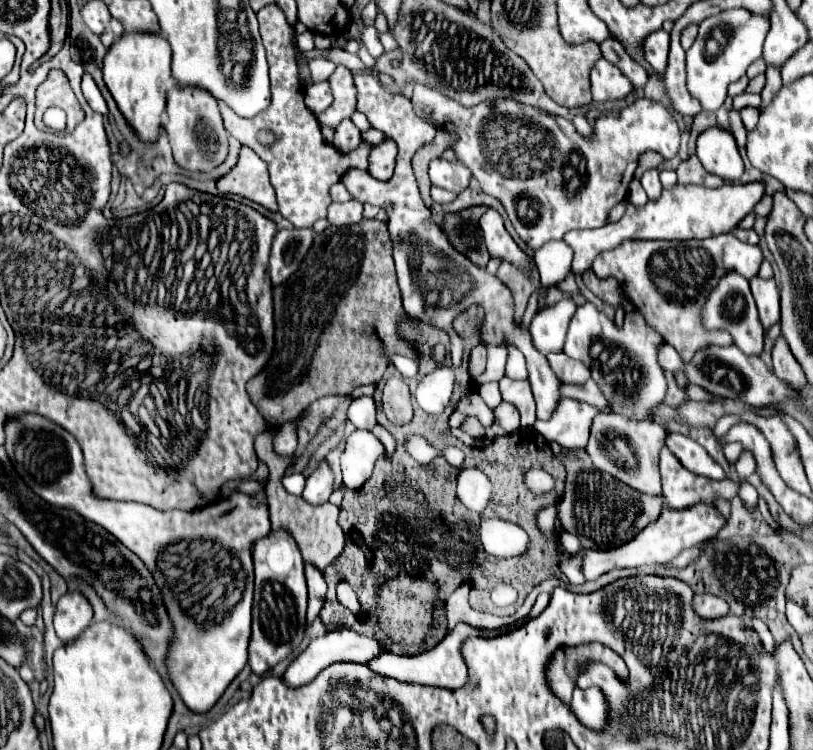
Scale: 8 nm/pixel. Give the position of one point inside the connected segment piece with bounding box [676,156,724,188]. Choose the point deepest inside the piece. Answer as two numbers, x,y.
690,171

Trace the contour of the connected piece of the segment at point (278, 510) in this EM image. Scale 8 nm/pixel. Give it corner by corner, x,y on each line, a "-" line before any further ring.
260,434
256,438
256,454
260,460
264,460
270,468
270,478
266,484
266,496
268,496
268,504
270,504
270,522
272,522
272,530
288,530
292,534
292,538
296,540
304,562
314,564
318,570
326,570
328,564
334,562
336,556
340,556
340,552
344,550
344,532
338,526
338,506
334,504
324,504
324,506
310,506
306,500
302,500
302,496
292,495
282,486
282,476
286,472
286,468
290,466
290,456
278,456
272,450
272,438
268,434

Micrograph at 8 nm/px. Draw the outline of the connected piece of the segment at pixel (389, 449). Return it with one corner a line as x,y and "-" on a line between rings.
376,424
376,426
372,428
372,432
374,432
376,438
386,446
386,454
392,456
392,454
396,452
396,438
394,438
384,426
380,426
380,424

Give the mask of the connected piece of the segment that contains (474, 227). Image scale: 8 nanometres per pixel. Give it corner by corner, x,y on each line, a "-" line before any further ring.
472,206
460,212
448,212
442,218
442,232
448,236
450,244
468,256
476,266
486,266
490,254
484,244
484,236
480,236
480,216
488,210
488,206

